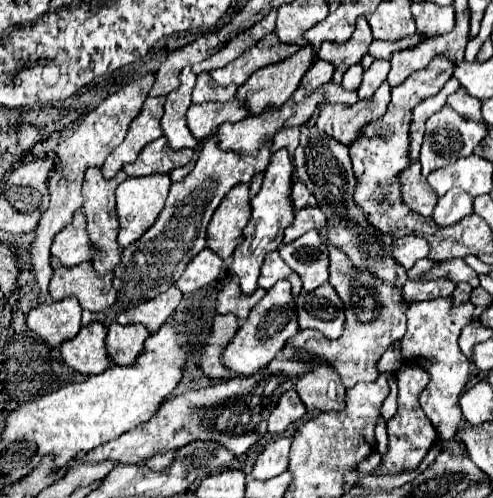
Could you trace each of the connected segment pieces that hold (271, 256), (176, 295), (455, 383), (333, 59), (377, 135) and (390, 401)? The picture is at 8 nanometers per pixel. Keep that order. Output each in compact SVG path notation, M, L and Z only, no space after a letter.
M272 251L266 255L264 265L262 265L262 275L260 275L260 287L270 289L276 281L280 279L288 279L292 283L292 293L298 295L302 289L300 277L296 277L296 273L284 263L284 259L280 257L278 251Z
M170 287L166 293L158 295L156 299L150 299L150 301L142 303L142 305L138 305L134 309L128 309L128 311L120 313L116 321L120 325L138 323L138 325L144 325L150 333L154 333L174 313L180 299L182 299L182 293L176 287Z
M451 296L422 301L406 309L408 331L402 337L402 355L408 363L422 365L430 373L430 383L420 395L420 405L442 441L452 439L456 429L466 425L458 399L466 389L470 363L458 347L458 335L470 323L474 309L475 306L470 301L455 306Z
M360 17L356 21L356 31L352 33L352 39L348 39L348 43L342 43L342 45L322 43L322 47L318 49L318 57L334 65L332 81L340 83L344 71L362 59L362 55L368 51L370 43L372 43L372 31L368 27L368 21L364 17Z
M436 57L428 63L426 69L420 69L412 73L402 85L392 89L392 101L388 105L388 111L384 117L380 117L376 123L370 123L370 127L364 127L364 135L360 141L356 141L350 147L350 159L354 165L356 175L356 203L362 203L364 213L372 223L376 223L376 229L386 231L386 227L400 227L400 225L434 225L432 219L414 217L408 207L404 207L400 199L400 185L396 183L396 175L408 167L408 127L410 127L410 111L420 101L424 101L430 95L436 95L444 83L452 77L454 65L448 63L444 57Z
M386 371L386 373L384 373L384 377L386 377L386 379L388 379L388 383L390 383L390 393L388 397L385 399L384 403L382 404L380 414L386 421L388 421L396 414L398 409L398 387L396 375L394 375L394 373Z

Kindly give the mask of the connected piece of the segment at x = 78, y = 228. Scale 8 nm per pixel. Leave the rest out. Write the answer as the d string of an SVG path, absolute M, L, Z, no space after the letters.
M82 211L74 213L70 225L66 225L52 243L52 255L60 259L64 267L74 267L82 261L90 259L90 243L84 229L84 215Z

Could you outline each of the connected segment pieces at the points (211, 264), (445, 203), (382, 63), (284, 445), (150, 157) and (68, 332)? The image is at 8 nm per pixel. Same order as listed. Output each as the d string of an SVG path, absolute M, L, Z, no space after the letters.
M210 249L200 251L186 267L182 277L176 281L176 287L182 293L194 293L214 281L222 271L222 259L216 257Z
M454 187L434 207L434 221L436 221L436 225L438 227L448 227L448 225L458 223L460 219L464 219L466 215L472 213L472 201L474 199L466 191L460 191L458 187Z
M376 59L368 71L364 71L362 85L358 87L358 97L360 99L370 99L374 91L386 81L386 75L390 71L390 61L386 59Z
M288 435L278 437L274 443L266 445L266 449L260 453L260 457L256 459L256 463L252 467L252 477L266 481L266 479L272 479L272 477L284 473L288 469L290 445L292 445L292 437L288 437Z
M160 137L152 143L148 143L138 159L130 165L124 165L122 169L130 177L140 177L140 175L154 175L154 173L170 173L174 167L182 167L192 159L192 149L180 149L174 151L168 147L166 137Z
M64 299L60 303L42 303L28 315L28 327L40 335L48 345L60 347L66 339L72 339L80 331L82 309L76 299Z

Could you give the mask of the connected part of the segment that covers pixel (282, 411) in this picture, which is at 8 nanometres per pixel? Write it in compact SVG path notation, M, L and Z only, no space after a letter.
M292 389L292 391L286 391L286 393L280 397L276 409L274 409L274 411L270 413L270 417L268 417L268 433L270 433L270 435L280 435L280 433L284 433L292 423L300 421L304 415L306 415L306 407L304 407L304 403L300 401L298 393L296 393L294 389Z

